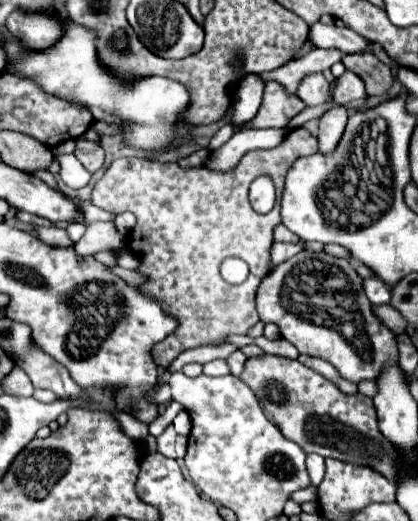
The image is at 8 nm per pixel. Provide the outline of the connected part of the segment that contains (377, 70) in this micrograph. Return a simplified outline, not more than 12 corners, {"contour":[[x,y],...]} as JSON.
{"contour":[[370,52],[344,54],[346,70],[370,96],[392,86],[392,72]]}

